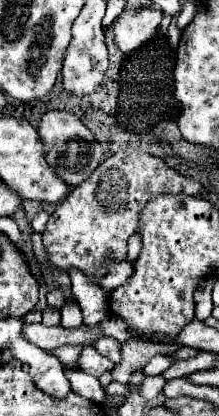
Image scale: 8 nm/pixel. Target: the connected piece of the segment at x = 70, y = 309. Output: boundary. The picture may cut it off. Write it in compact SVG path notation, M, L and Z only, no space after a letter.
M69 299L63 309L61 309L61 325L67 329L79 327L83 323L83 315L81 315L81 307L75 299Z

